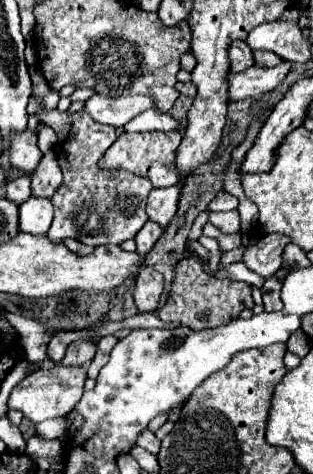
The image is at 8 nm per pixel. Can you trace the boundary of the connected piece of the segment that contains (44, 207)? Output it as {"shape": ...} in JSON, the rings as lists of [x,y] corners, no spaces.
{"shape":[[[30,196],[28,202],[20,204],[20,230],[28,234],[46,234],[52,222],[50,198]]]}

